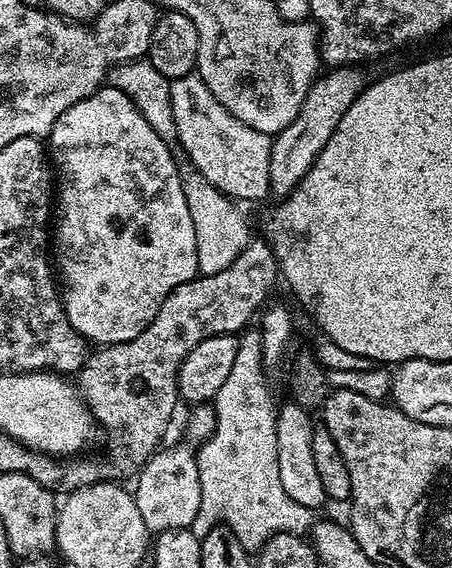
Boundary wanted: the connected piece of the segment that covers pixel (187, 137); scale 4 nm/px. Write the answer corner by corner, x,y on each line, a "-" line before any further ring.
196,71
171,81
170,106
177,128
177,142
187,154
186,159
212,184
232,200
261,200
270,195
270,146
272,137
239,122
208,90

